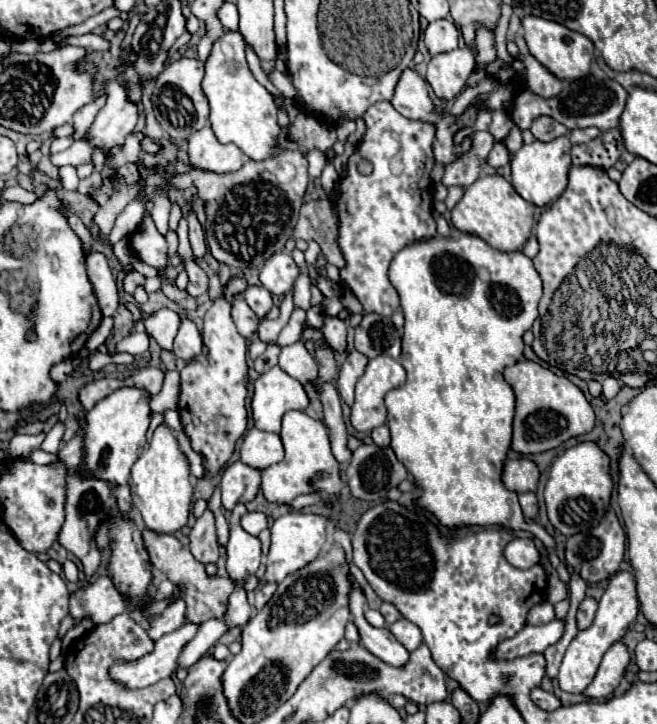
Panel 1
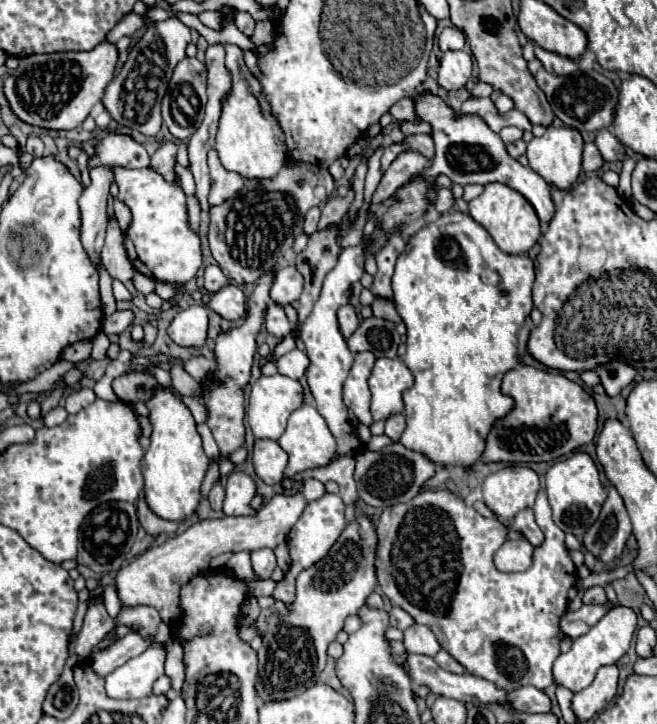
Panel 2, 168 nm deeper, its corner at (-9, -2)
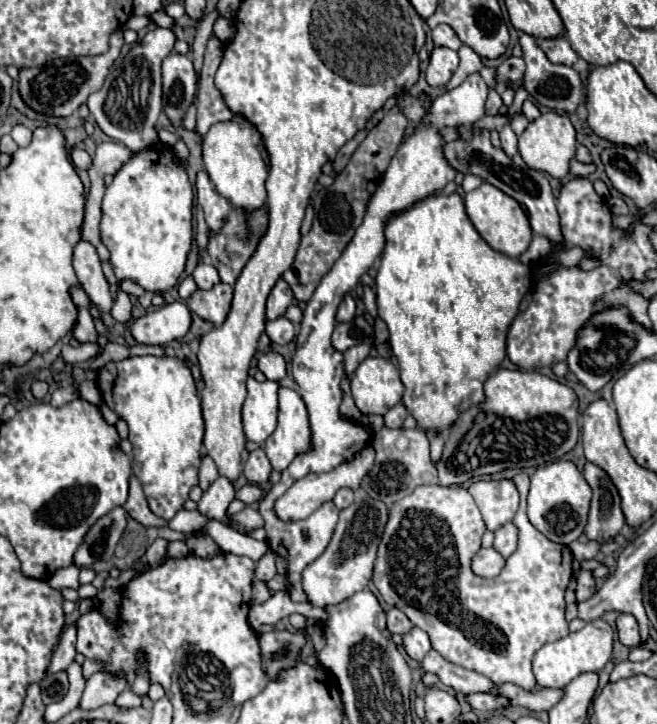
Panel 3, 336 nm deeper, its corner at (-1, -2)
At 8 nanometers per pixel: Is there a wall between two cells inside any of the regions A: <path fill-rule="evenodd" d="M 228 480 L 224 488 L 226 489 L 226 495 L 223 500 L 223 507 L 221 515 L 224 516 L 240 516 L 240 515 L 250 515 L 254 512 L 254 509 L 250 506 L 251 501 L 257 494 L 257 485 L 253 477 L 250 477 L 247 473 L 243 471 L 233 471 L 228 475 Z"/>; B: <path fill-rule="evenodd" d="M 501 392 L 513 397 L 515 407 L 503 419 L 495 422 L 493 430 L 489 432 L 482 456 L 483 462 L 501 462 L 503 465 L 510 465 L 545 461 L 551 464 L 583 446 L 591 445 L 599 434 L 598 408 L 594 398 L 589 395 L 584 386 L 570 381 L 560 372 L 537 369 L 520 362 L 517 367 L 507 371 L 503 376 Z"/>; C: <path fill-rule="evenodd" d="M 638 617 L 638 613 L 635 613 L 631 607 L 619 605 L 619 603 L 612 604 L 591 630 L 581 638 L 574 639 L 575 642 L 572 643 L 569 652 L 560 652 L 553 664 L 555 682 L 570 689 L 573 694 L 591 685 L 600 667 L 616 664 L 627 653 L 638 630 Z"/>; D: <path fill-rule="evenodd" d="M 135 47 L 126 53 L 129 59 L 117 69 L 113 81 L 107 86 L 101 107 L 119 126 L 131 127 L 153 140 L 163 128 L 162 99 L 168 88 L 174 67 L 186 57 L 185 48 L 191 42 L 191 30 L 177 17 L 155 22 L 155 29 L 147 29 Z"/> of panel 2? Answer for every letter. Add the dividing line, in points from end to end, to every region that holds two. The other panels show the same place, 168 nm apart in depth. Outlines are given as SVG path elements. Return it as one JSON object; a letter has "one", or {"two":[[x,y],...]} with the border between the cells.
{"A":"one","B":"one","C":"one","D":"one"}

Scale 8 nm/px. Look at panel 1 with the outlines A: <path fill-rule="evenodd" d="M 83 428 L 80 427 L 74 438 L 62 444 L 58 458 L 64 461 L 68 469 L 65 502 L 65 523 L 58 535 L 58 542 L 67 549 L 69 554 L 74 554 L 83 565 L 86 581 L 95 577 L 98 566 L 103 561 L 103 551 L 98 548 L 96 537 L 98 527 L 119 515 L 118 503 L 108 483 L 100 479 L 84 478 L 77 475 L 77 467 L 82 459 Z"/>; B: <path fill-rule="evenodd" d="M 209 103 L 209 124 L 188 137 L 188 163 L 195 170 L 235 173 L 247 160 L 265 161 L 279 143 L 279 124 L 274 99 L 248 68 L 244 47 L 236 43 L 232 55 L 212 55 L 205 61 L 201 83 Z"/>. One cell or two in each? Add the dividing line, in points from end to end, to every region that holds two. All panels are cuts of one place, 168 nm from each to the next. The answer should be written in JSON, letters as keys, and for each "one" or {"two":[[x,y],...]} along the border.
{"A":"one","B":{"two":[[209,123],[213,134],[222,143],[231,142],[247,159]]}}

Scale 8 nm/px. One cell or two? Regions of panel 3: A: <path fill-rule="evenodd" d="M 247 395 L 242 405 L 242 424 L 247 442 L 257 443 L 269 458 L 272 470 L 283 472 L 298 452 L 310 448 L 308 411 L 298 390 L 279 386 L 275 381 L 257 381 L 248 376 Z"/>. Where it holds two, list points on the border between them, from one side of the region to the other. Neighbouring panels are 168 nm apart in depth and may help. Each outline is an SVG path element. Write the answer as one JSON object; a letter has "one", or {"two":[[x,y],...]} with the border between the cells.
{"A":{"two":[[279,386],[276,393],[276,426],[261,447]]}}

